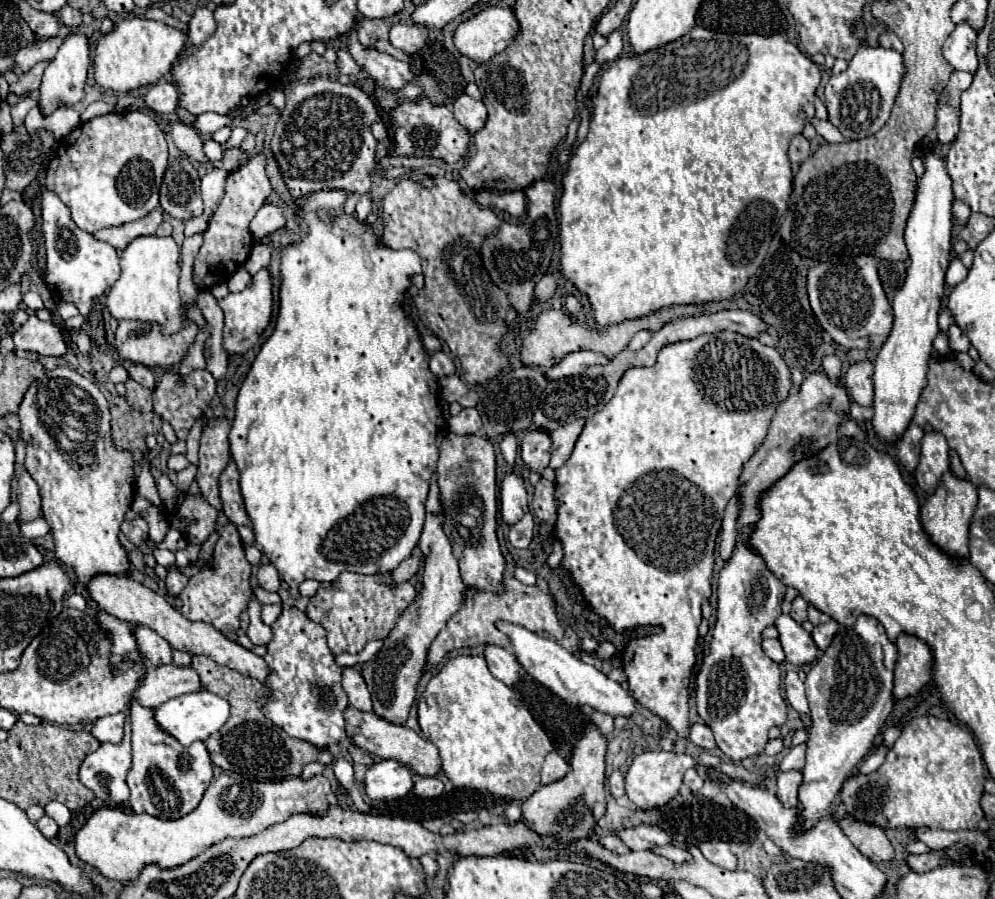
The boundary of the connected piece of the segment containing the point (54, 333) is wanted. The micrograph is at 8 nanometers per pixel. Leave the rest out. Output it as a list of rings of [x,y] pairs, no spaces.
[[[35,315],[13,335],[15,347],[23,351],[33,351],[39,355],[61,357],[67,353],[67,345],[63,341],[61,331],[53,323],[45,323]]]

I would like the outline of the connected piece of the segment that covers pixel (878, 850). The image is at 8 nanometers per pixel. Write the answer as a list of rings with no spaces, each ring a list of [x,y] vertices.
[[[851,817],[841,819],[839,827],[845,831],[849,841],[873,863],[889,863],[895,859],[895,849],[883,829],[871,827],[867,823],[859,823]]]

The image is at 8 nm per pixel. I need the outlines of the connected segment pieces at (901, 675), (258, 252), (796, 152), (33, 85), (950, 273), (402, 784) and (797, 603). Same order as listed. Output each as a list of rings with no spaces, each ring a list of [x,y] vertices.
[[[901,633],[895,641],[899,647],[899,661],[895,667],[895,699],[915,695],[933,675],[931,647],[915,635]]]
[[[255,245],[243,267],[249,271],[249,275],[255,275],[257,271],[269,267],[269,257],[271,257],[271,253],[269,253],[267,245]]]
[[[795,135],[793,141],[791,141],[791,147],[789,147],[789,159],[791,159],[791,163],[793,163],[793,165],[799,165],[799,163],[803,163],[809,155],[811,155],[809,141],[807,141],[803,135]]]
[[[39,61],[29,73],[23,73],[23,75],[19,77],[19,83],[13,85],[11,91],[13,91],[15,95],[21,95],[23,91],[35,93],[35,91],[39,89],[39,85],[41,85],[41,77],[43,77],[43,71],[45,71],[47,65],[49,65],[49,61]]]
[[[951,259],[949,267],[947,267],[947,273],[945,273],[945,283],[947,283],[949,287],[955,287],[955,285],[961,283],[965,277],[967,277],[965,265],[963,265],[959,259]]]
[[[379,761],[365,775],[365,793],[369,799],[393,801],[413,789],[413,771],[397,761]]]
[[[795,597],[793,607],[791,607],[791,617],[793,617],[797,623],[803,623],[803,621],[807,619],[807,601],[805,601],[805,599]]]

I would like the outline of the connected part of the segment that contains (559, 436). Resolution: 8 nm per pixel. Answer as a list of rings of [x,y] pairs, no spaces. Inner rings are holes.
[[[577,419],[575,423],[569,423],[567,427],[561,427],[557,431],[551,433],[551,441],[553,441],[553,451],[551,451],[551,469],[559,469],[571,455],[575,441],[579,439],[581,431],[583,431],[585,419]]]

